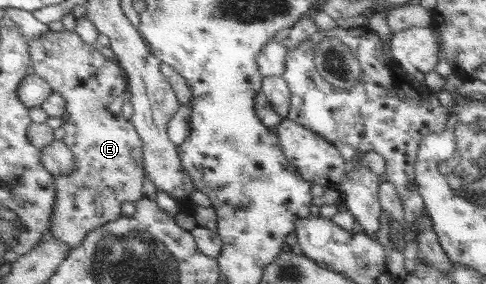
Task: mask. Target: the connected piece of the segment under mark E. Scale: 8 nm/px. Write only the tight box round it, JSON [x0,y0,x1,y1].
[29,30,145,248]

